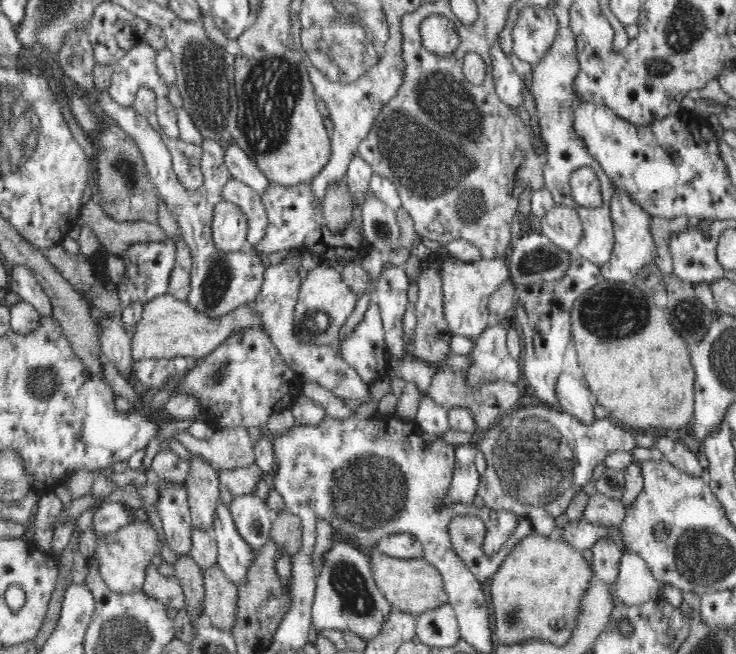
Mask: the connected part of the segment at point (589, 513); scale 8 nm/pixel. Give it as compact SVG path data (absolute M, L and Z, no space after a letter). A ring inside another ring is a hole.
M597 492L587 499L582 518L597 526L620 527L626 513L627 510L622 501L608 498Z

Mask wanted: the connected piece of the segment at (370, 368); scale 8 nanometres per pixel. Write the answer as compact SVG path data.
M376 302L368 306L362 318L340 342L339 354L366 383L372 384L386 374L388 350L381 311Z

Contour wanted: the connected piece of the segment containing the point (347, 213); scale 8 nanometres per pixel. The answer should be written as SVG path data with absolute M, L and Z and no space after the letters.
M345 179L334 183L326 190L322 208L331 232L340 234L352 224L353 207Z

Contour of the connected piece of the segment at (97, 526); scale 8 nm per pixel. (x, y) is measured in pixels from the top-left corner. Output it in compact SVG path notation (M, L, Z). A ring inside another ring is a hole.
M112 501L99 506L93 515L92 526L97 538L116 532L118 528L126 526L134 516L134 508L125 503Z

